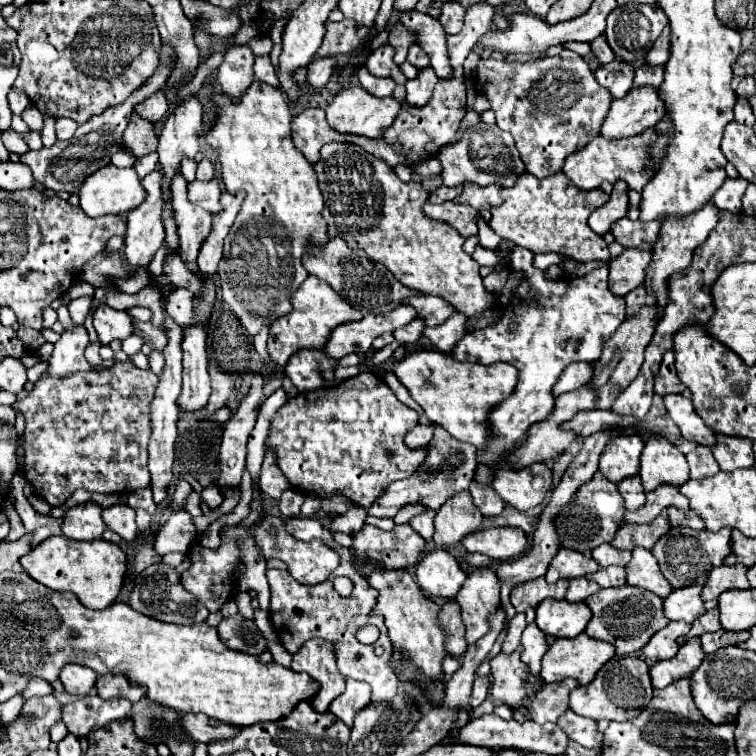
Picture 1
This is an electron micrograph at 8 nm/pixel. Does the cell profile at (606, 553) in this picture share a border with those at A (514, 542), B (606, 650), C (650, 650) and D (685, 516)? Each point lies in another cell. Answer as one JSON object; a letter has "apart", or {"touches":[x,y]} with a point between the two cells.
{"A":"apart","B":"apart","C":"apart","D":"apart"}

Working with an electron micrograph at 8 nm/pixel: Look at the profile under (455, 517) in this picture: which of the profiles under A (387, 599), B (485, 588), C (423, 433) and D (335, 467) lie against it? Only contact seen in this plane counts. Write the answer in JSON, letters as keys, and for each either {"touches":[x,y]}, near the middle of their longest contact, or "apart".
{"A":"apart","B":"apart","C":"apart","D":"apart"}

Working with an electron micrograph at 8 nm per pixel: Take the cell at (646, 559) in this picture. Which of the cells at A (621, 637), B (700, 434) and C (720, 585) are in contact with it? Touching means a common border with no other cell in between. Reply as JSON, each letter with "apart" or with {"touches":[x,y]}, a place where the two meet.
{"A":{"touches":[645,589]},"B":"apart","C":"apart"}

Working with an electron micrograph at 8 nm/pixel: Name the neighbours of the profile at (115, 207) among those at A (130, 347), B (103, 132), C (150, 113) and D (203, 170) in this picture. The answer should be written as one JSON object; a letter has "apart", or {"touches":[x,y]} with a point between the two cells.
{"A":"apart","B":{"touches":[92,173]},"C":"apart","D":"apart"}

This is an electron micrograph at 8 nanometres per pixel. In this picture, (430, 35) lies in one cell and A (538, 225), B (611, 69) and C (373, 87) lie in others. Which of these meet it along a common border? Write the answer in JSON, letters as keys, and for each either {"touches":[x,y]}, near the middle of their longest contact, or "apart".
{"A":"apart","B":"apart","C":"apart"}

